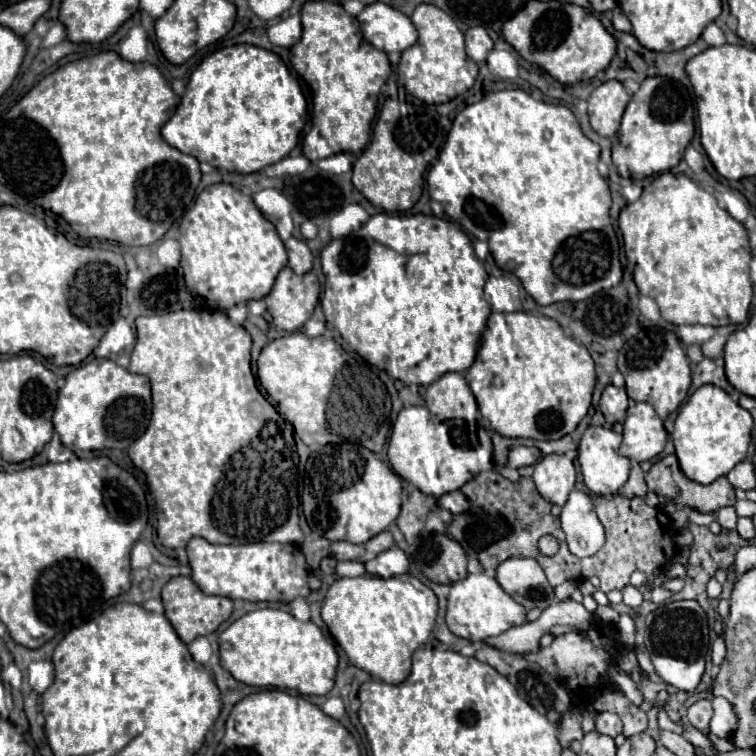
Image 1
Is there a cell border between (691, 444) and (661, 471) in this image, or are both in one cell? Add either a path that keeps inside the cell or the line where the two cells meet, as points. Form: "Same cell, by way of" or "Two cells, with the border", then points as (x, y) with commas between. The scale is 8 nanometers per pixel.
Two cells, with the border (673, 451), (686, 478), (694, 480), (694, 482), (708, 485), (715, 482), (718, 478), (726, 476)

